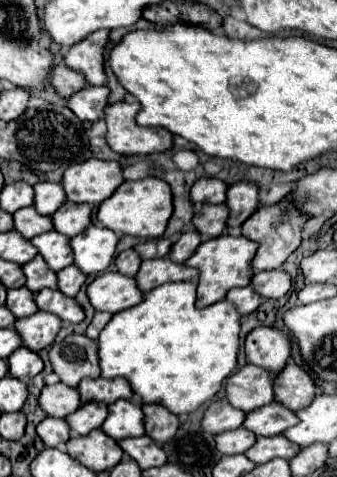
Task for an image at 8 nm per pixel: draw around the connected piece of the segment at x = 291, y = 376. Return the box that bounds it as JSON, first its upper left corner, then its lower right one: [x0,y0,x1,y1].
[275,362,317,412]

